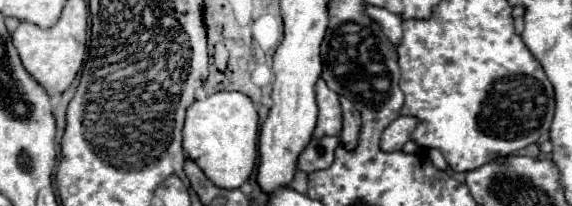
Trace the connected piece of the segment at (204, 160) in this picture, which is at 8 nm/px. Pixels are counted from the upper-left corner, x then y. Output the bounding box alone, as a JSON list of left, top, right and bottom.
[183,92,259,188]

